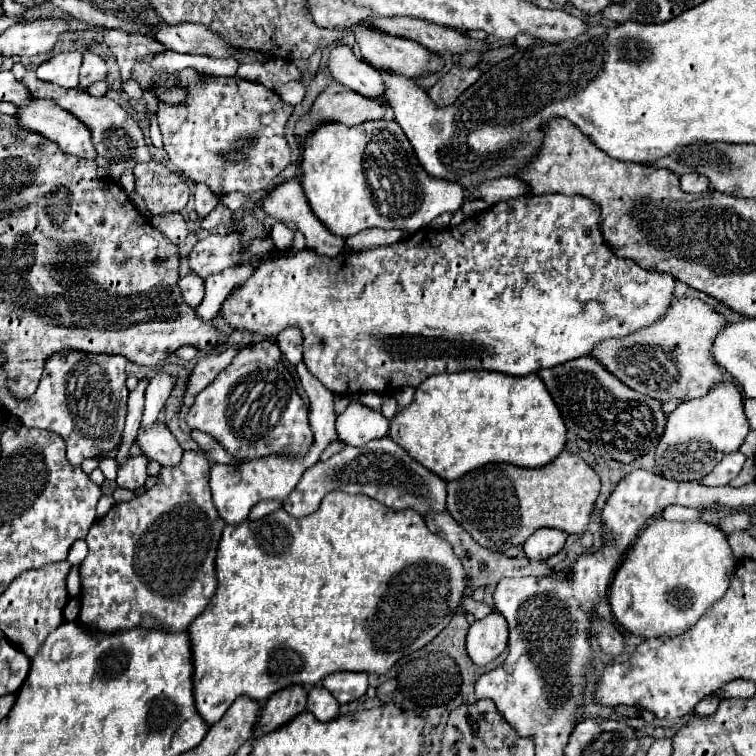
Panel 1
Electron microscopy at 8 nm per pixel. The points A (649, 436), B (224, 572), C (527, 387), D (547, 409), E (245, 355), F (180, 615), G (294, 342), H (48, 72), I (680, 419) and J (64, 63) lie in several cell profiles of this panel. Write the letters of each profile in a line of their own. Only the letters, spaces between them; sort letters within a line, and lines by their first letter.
A
B
C D
E
F
G
H J
I

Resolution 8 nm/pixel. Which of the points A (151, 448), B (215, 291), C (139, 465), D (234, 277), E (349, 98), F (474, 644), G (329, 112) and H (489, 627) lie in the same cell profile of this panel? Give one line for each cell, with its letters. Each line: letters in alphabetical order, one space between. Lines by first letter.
A
B D
C
E G
F H

